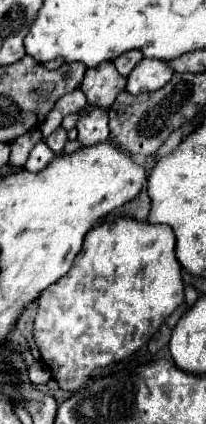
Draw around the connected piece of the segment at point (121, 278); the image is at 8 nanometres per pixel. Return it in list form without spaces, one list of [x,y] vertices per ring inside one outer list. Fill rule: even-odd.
[[[132,217],[106,221],[86,233],[82,251],[76,255],[70,273],[40,295],[34,319],[34,341],[60,389],[74,393],[92,377],[94,369],[108,367],[136,353],[174,309],[184,303],[184,283],[180,263],[174,257],[174,245],[176,239],[168,225],[152,225],[148,221],[134,221]]]

